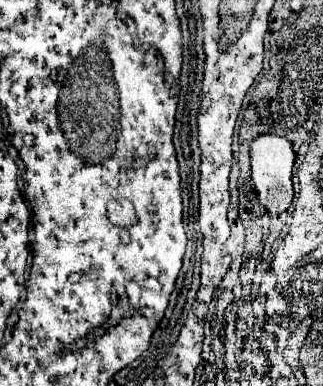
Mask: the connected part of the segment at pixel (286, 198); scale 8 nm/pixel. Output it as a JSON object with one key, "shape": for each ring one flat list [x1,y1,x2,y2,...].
{"shape":[[260,135,252,141,250,157,252,157,252,183,254,183,254,191,256,191,260,205,272,215,274,215,274,209,278,209,278,213,282,213,282,209,288,209,294,199,294,189,292,189,290,177,292,177,296,153,292,149,292,143,278,135]]}

